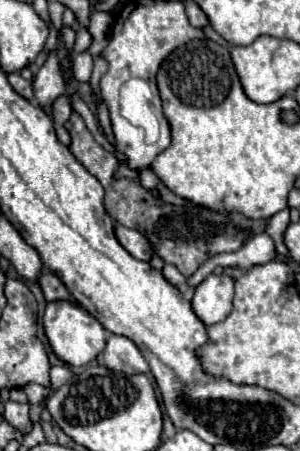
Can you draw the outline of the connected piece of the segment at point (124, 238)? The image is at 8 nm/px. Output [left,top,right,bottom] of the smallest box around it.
[116,224,156,262]

